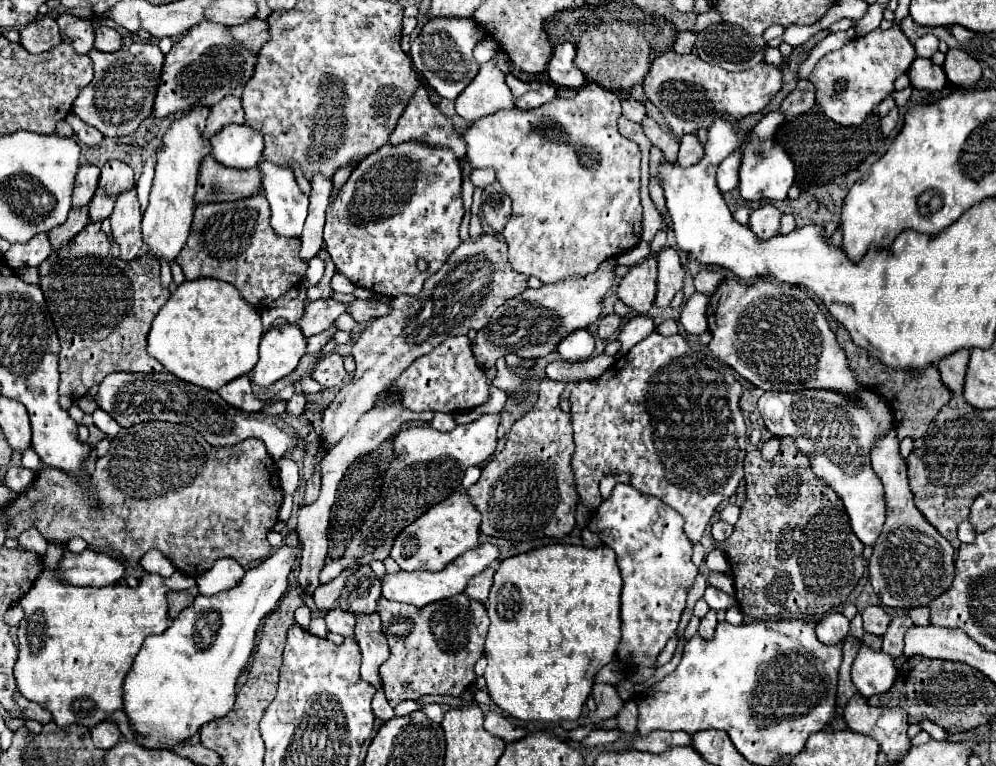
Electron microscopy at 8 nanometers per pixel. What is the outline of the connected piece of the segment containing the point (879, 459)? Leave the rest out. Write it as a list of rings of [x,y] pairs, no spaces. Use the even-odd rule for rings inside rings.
[[[889,428],[881,436],[881,440],[873,444],[871,466],[885,486],[887,522],[873,546],[873,556],[869,560],[869,580],[873,584],[875,594],[885,606],[905,610],[927,606],[951,586],[955,576],[955,550],[915,506],[913,494],[909,490],[905,460],[899,454],[899,440],[895,428]]]

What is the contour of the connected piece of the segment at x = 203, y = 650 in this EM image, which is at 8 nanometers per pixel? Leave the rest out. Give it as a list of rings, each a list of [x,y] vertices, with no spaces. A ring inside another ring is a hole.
[[[299,544],[281,546],[273,556],[263,560],[257,568],[247,570],[247,574],[239,582],[239,586],[213,594],[213,596],[197,596],[195,602],[187,610],[183,610],[163,634],[145,638],[131,670],[125,676],[125,682],[123,682],[123,702],[125,702],[123,710],[129,718],[129,724],[135,732],[135,736],[139,740],[143,740],[143,744],[141,744],[143,748],[147,748],[147,750],[165,748],[167,750],[177,742],[189,740],[195,732],[199,732],[199,728],[203,724],[223,718],[233,708],[235,684],[253,654],[259,622],[271,610],[275,610],[277,602],[285,594],[285,590],[289,586],[287,576],[295,566],[297,556],[299,556]],[[207,632],[217,632],[213,636],[213,642],[209,648],[207,648]]]

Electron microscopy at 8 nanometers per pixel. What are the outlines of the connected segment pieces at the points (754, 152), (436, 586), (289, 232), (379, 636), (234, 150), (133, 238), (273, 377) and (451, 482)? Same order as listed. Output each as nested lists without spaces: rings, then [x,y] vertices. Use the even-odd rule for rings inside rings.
[[[755,134],[747,138],[741,146],[741,166],[739,166],[739,192],[747,202],[753,200],[785,200],[787,192],[795,180],[795,164],[781,144],[775,140],[759,140]]]
[[[483,544],[477,546],[475,550],[469,550],[461,556],[457,556],[451,564],[447,564],[441,572],[425,572],[425,570],[417,570],[417,572],[397,572],[397,574],[385,574],[381,580],[381,594],[387,600],[397,600],[397,602],[405,602],[405,604],[413,604],[417,608],[423,608],[431,602],[443,600],[443,598],[451,598],[461,594],[467,588],[469,578],[481,574],[485,568],[489,568],[499,556],[499,548],[493,544]]]
[[[261,162],[263,194],[271,206],[271,226],[281,236],[301,238],[307,218],[307,194],[297,186],[291,168]]]
[[[357,614],[355,624],[355,640],[359,642],[363,662],[361,662],[361,678],[375,688],[381,688],[379,666],[389,656],[389,646],[385,634],[381,632],[381,618],[377,614]]]
[[[229,124],[211,138],[211,156],[229,168],[253,168],[259,164],[265,142],[259,130],[247,124]]]
[[[125,190],[117,198],[109,220],[115,242],[121,248],[121,258],[123,260],[137,258],[141,254],[143,240],[141,240],[141,212],[135,190]]]
[[[295,324],[271,328],[263,334],[259,362],[253,368],[253,382],[269,386],[295,370],[305,350],[307,340]]]
[[[483,414],[479,420],[475,420],[471,424],[461,424],[447,434],[443,434],[431,426],[401,430],[393,438],[395,460],[385,474],[383,498],[379,498],[375,502],[365,524],[349,542],[343,558],[329,560],[323,566],[323,570],[319,574],[321,584],[331,582],[333,578],[337,578],[343,572],[343,568],[347,568],[355,562],[371,564],[373,560],[385,560],[391,552],[393,540],[405,526],[409,526],[413,520],[417,520],[421,514],[425,514],[431,506],[439,504],[447,496],[451,496],[451,492],[461,490],[463,472],[469,466],[479,466],[485,460],[489,460],[489,456],[497,448],[499,422],[501,422],[501,414]]]

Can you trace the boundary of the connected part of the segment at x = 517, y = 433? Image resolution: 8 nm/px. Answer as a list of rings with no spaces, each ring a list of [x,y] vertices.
[[[543,378],[539,382],[539,398],[531,412],[519,418],[505,442],[505,448],[493,456],[481,470],[481,478],[467,488],[471,504],[481,514],[481,532],[493,538],[507,538],[513,542],[527,542],[533,538],[563,538],[575,526],[575,506],[577,506],[577,488],[571,468],[573,456],[573,428],[571,414],[559,408],[559,398],[565,390],[565,382],[553,382]]]

